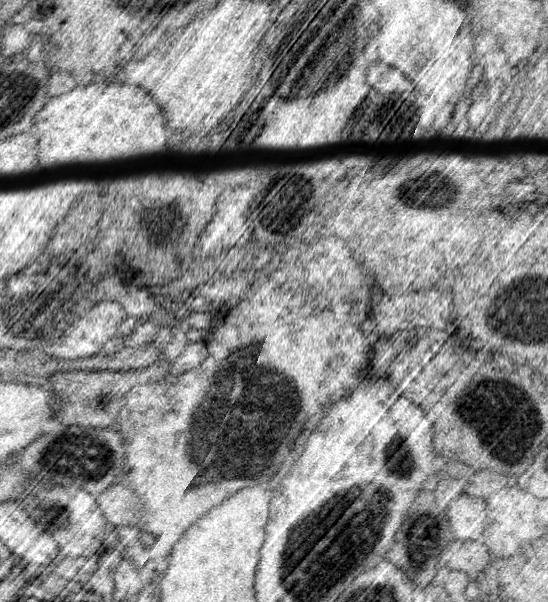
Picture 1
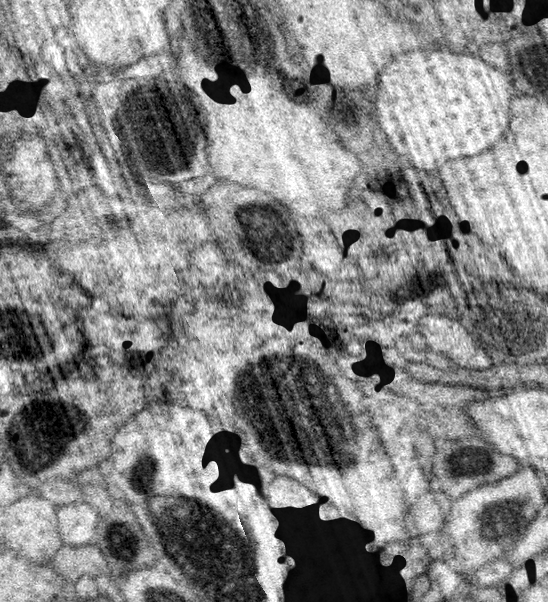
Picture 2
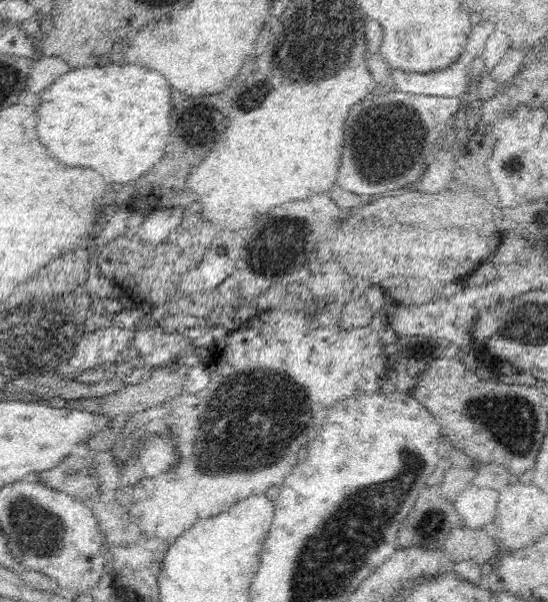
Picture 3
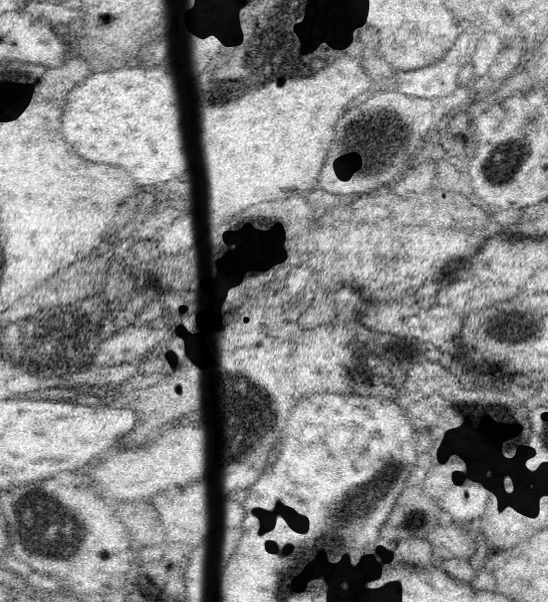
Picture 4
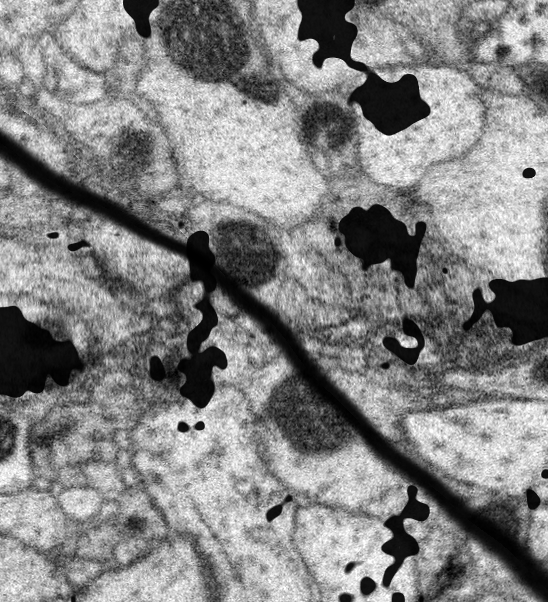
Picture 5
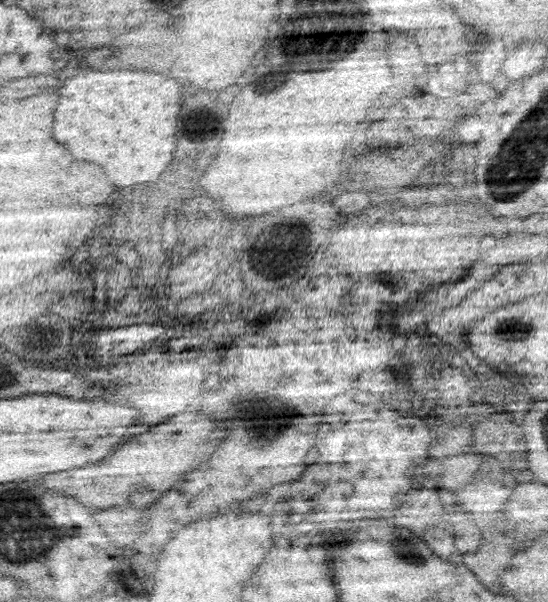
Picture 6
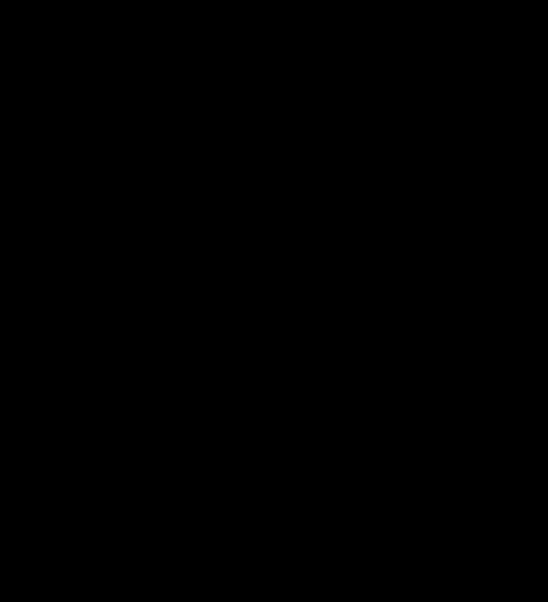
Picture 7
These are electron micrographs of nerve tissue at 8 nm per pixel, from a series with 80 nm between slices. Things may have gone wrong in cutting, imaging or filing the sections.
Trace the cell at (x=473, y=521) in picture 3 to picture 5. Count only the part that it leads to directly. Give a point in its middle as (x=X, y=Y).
(x=81, y=503)

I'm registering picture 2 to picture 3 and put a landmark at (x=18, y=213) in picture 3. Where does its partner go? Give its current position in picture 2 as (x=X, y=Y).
(x=525, y=200)

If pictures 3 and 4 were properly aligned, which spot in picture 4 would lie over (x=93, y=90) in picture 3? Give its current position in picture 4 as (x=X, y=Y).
(x=121, y=90)

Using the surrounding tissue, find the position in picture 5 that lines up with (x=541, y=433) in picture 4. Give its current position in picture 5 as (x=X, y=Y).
(x=10, y=440)

